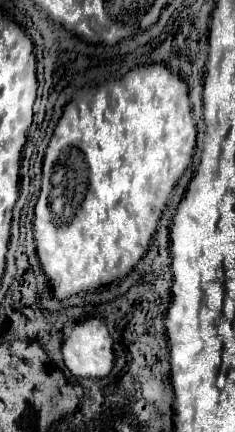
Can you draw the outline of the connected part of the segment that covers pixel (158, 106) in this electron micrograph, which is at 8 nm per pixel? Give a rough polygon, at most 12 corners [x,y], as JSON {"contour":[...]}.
{"contour":[[166,65],[68,101],[34,241],[52,295],[124,279],[196,151]]}

